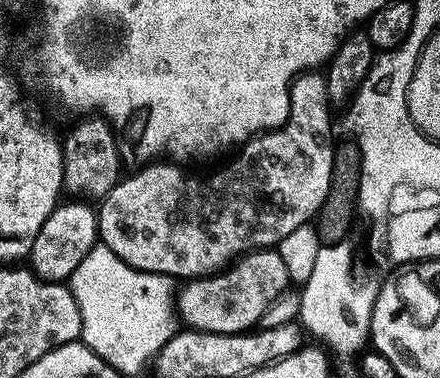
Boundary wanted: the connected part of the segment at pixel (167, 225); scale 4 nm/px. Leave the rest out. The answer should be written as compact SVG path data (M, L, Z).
M306 71L300 77L294 77L293 84L289 86L289 120L280 129L270 129L242 144L237 158L230 165L222 167L218 173L213 173L210 177L188 177L181 173L177 165L157 165L149 163L138 173L133 173L129 178L118 180L115 188L109 192L108 197L100 202L97 213L97 231L100 244L106 245L123 263L135 267L139 271L151 272L167 276L172 279L185 277L184 279L196 279L198 277L208 277L215 273L220 273L230 263L236 262L238 258L246 253L252 253L266 247L277 247L281 240L287 238L291 231L295 231L300 225L308 225L317 216L321 209L323 199L327 199L327 191L331 183L331 167L333 166L333 151L335 140L333 141L333 129L329 126L329 83L324 76L320 77L320 72Z

